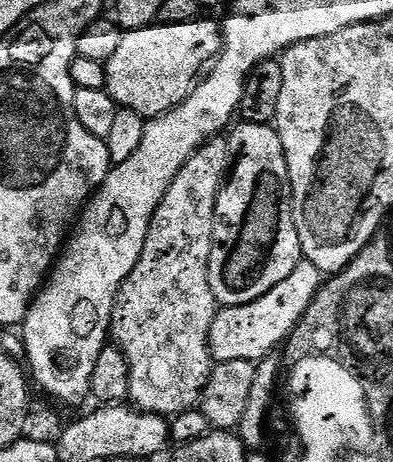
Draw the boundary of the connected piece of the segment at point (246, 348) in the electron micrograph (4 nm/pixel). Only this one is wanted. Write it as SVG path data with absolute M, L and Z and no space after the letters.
M302 261L295 265L295 273L287 281L279 281L275 289L263 293L247 305L221 307L209 334L209 351L217 363L223 361L251 361L257 363L274 354L286 342L296 329L300 320L307 313L312 299L321 289L323 272L314 263Z

